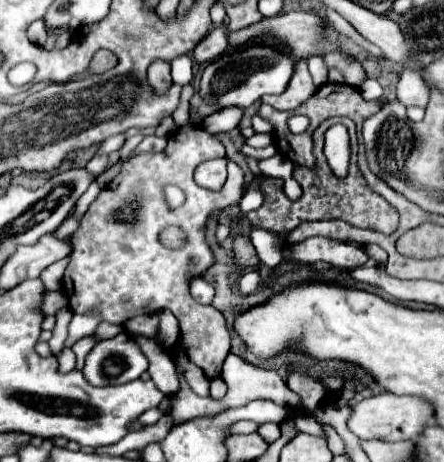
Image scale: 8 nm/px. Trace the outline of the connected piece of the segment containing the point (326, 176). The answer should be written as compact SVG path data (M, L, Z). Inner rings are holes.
M333 117L325 120L313 133L313 153L316 157L316 166L313 171L311 169L303 169L297 167L293 171L293 177L297 179L297 183L303 189L303 195L297 201L289 201L283 193L283 179L273 179L273 177L265 177L261 181L261 191L263 191L263 205L259 209L249 211L245 215L240 214L237 219L246 218L252 227L260 229L269 229L273 233L289 233L293 231L297 225L301 225L303 221L317 221L317 219L341 219L347 221L353 227L359 229L373 229L373 231L383 231L383 233L393 233L397 229L397 221L399 215L397 211L377 193L373 193L363 175L357 169L358 160L358 140L355 123L347 117ZM337 123L346 125L350 136L351 155L349 163L349 173L347 177L335 177L333 171L329 169L326 158L323 153L324 134L327 129Z

